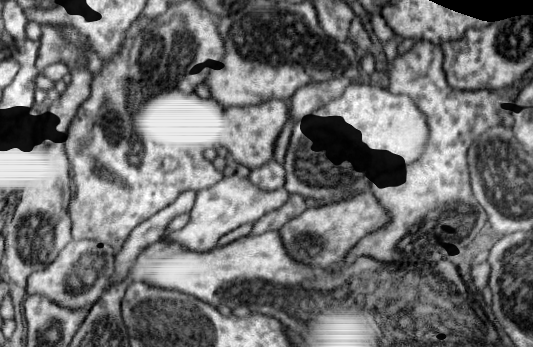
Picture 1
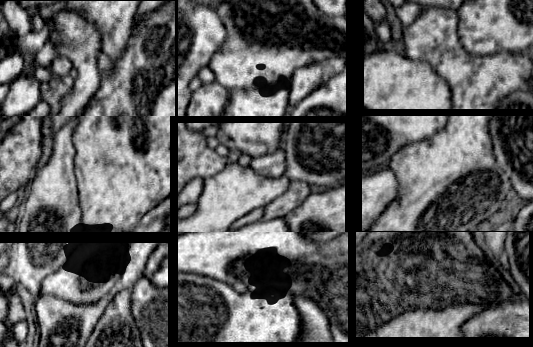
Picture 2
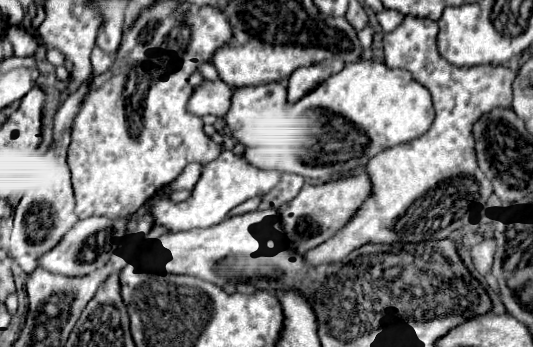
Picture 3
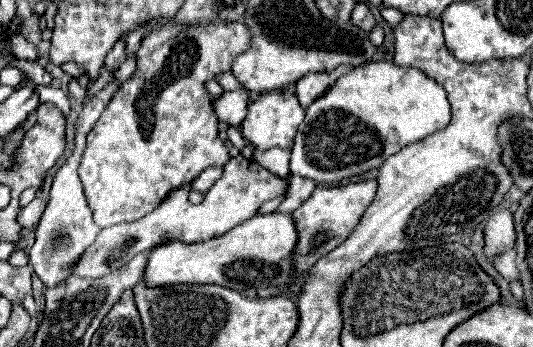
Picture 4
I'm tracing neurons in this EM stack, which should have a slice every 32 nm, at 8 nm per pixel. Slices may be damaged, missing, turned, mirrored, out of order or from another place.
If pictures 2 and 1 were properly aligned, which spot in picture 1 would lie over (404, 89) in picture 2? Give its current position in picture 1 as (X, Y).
(384, 122)

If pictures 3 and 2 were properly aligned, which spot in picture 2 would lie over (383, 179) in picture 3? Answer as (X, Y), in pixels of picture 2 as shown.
(404, 177)

